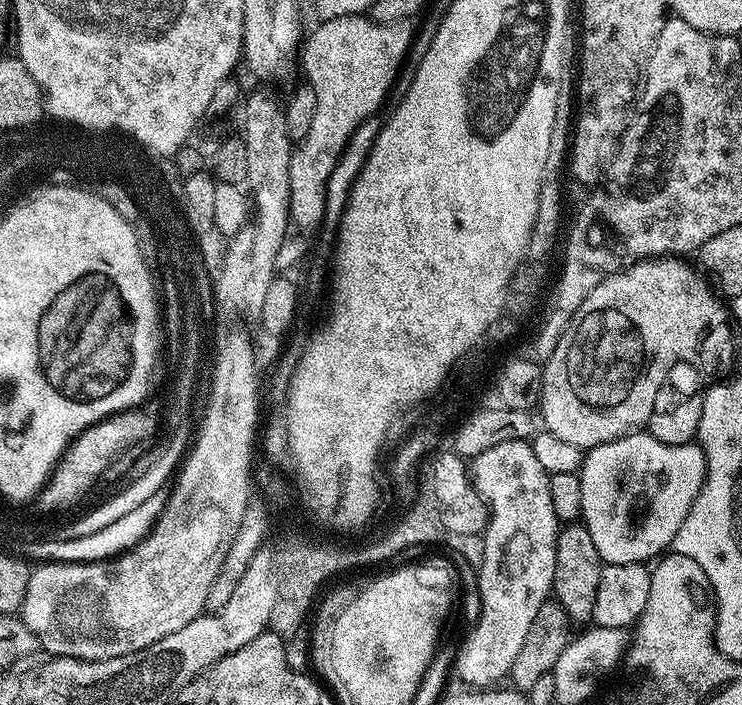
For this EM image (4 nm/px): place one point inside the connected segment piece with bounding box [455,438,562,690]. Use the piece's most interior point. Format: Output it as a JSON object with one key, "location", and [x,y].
{"location":[515,578]}

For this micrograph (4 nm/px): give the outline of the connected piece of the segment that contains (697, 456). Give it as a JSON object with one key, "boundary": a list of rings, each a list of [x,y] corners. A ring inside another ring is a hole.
{"boundary":[[[633,430],[627,436],[587,449],[578,469],[582,482],[582,522],[590,530],[590,538],[594,538],[601,561],[604,564],[643,564],[659,557],[671,545],[674,534],[691,510],[707,471],[708,463],[699,443],[663,444],[644,430]]]}

